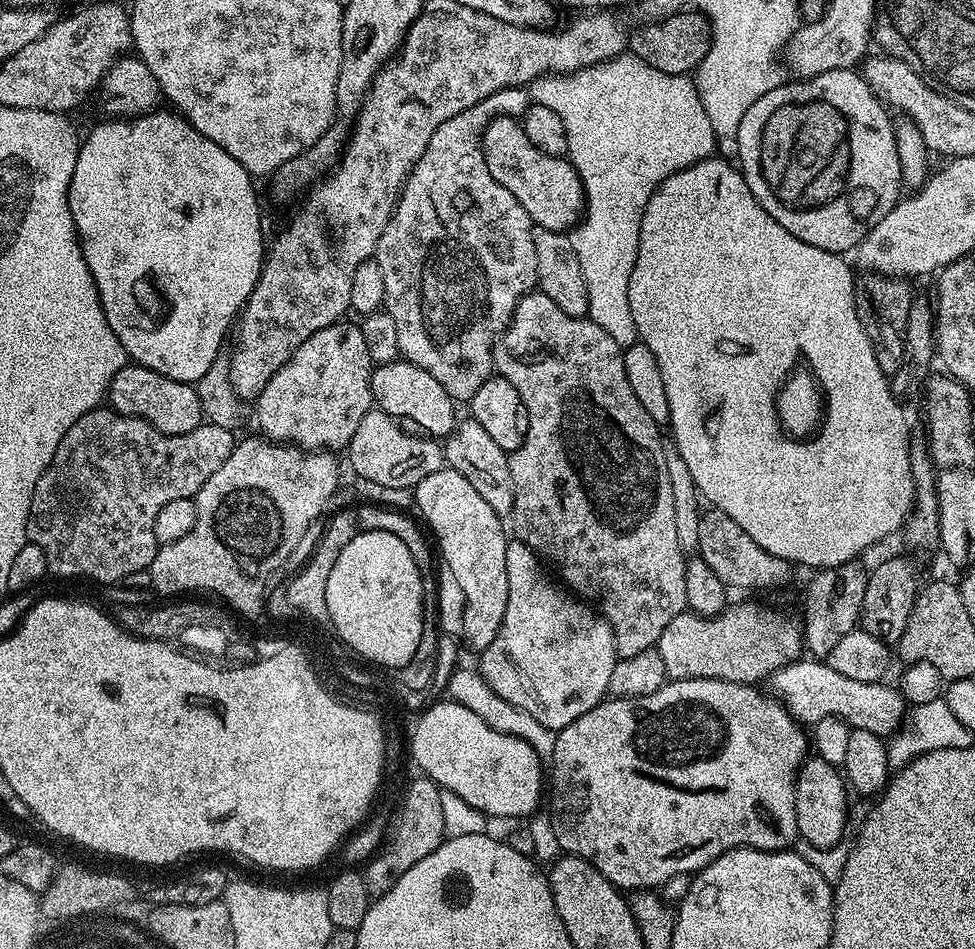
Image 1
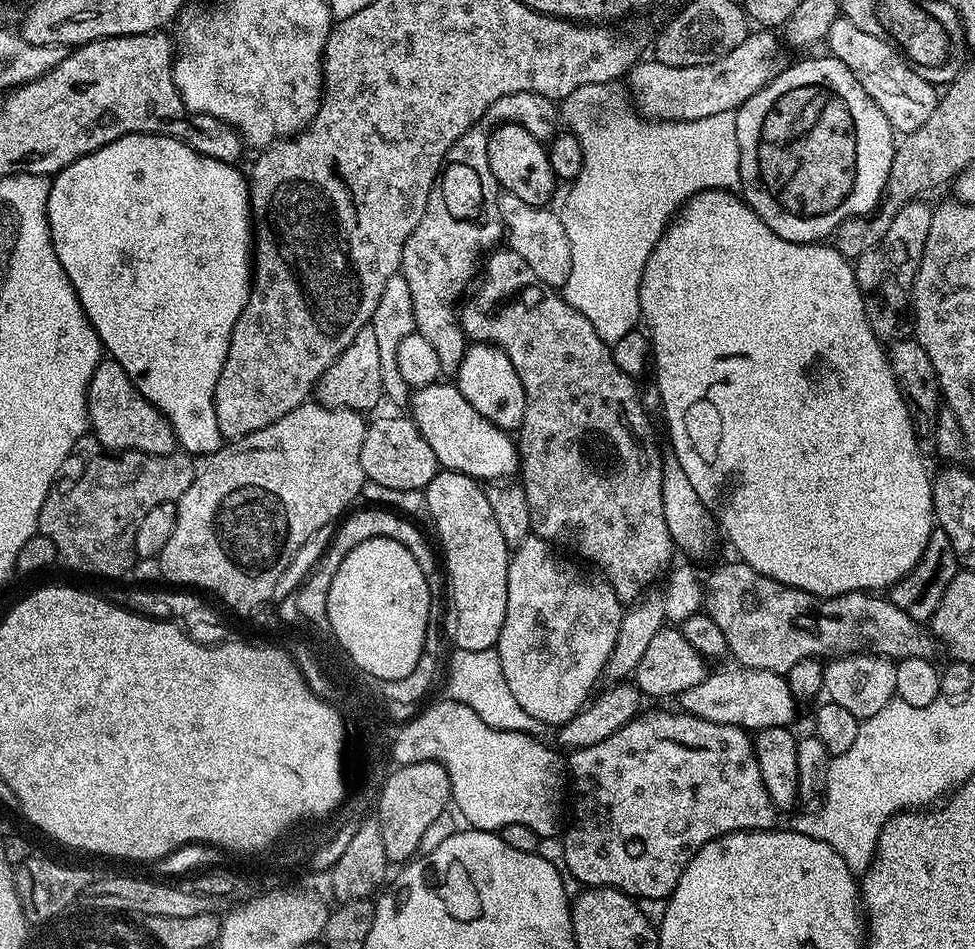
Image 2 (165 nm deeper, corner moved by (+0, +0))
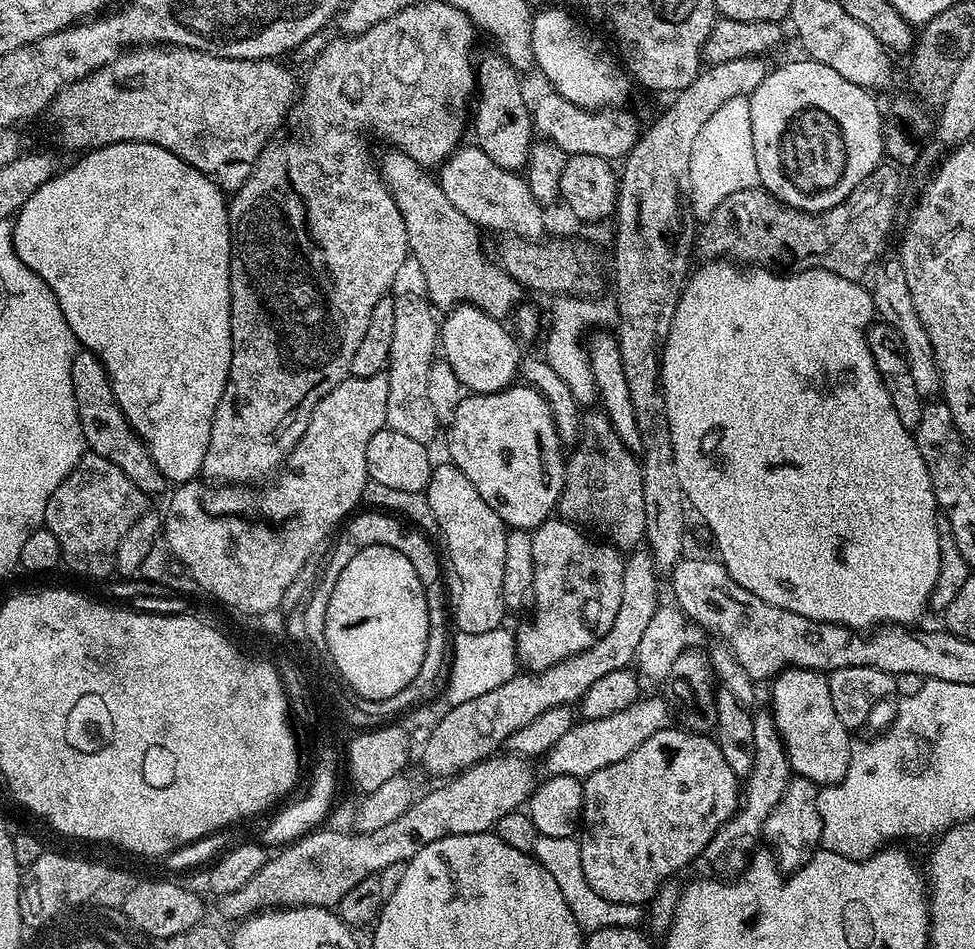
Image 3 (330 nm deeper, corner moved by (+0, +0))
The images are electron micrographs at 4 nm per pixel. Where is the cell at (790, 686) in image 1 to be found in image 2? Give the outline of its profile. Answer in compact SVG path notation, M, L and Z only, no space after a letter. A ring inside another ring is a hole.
M731 667L725 672L713 671L705 680L698 682L698 686L681 692L679 707L689 716L697 716L706 722L729 724L745 730L783 728L793 723L791 720L796 716L797 705L787 679L781 673Z

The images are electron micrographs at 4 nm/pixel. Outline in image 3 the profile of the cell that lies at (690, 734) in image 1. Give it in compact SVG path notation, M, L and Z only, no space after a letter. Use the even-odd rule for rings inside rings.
M669 726L661 732L654 733L650 738L646 738L646 742L642 742L642 746L638 746L638 750L634 750L634 754L630 754L622 762L602 766L602 770L594 770L594 774L583 777L582 783L584 785L584 810L582 813L582 831L578 836L582 850L582 874L586 874L586 882L590 882L594 894L602 894L602 898L606 898L610 902L626 902L641 906L647 905L657 890L675 877L672 876L675 872L682 871L691 860L693 863L704 853L704 848L710 842L710 838L714 838L716 831L739 808L742 795L741 777L736 776L734 770L730 770L726 758L722 758L722 750L715 739L711 735L681 730L676 726Z

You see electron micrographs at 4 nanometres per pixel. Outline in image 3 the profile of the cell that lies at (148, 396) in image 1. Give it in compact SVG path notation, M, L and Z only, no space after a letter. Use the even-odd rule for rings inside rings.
M77 351L72 363L72 385L74 386L74 402L78 410L78 422L82 426L87 451L106 458L106 462L114 462L114 466L118 466L118 470L122 470L122 474L126 474L126 478L130 478L130 482L134 482L134 486L138 486L138 490L142 490L144 495L149 498L155 498L166 487L164 475L158 470L148 445L141 440L140 435L130 426L126 414L122 414L122 410L114 398L114 390L110 386L110 378L106 374L104 363L93 352Z

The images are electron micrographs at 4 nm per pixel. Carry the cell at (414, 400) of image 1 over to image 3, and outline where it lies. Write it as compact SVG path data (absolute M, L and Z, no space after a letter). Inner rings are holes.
M504 388L501 392L465 395L454 418L446 426L447 459L474 482L474 490L486 498L490 510L502 518L509 529L535 530L557 511L560 491L564 489L565 449L560 449L556 420L548 400L536 388Z

